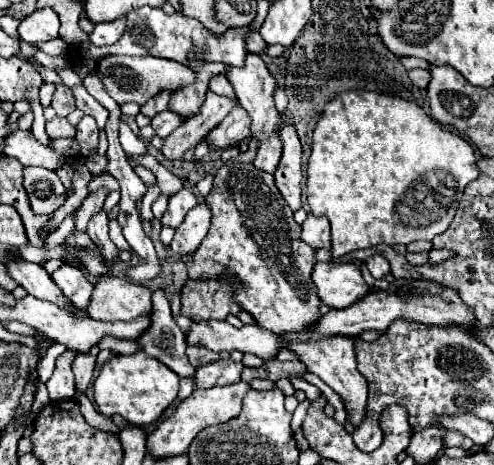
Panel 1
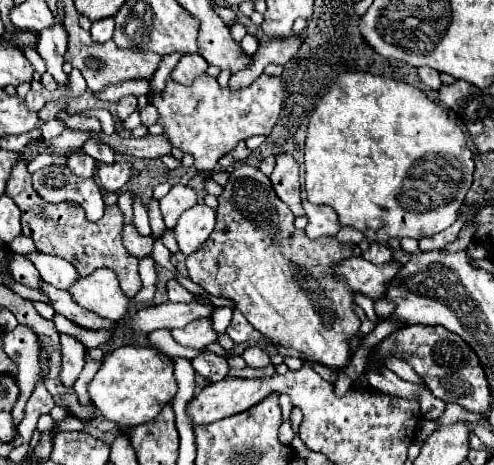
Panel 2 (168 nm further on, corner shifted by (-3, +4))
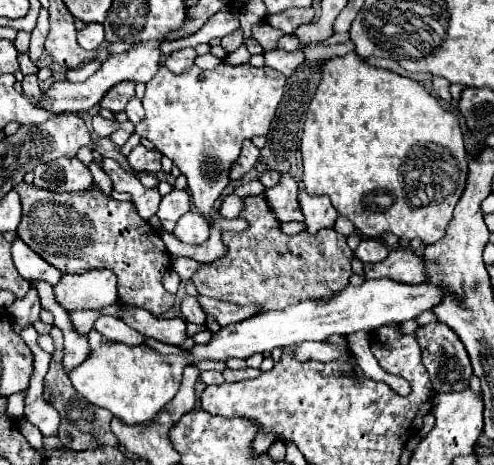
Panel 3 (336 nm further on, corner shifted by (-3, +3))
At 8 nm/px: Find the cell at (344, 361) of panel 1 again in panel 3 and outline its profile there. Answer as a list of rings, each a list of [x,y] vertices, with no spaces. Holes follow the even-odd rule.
[[[264,194],[246,196],[242,204],[238,218],[246,220],[248,228],[244,232],[224,232],[222,242],[228,246],[228,254],[214,262],[200,264],[194,272],[192,282],[200,294],[240,306],[260,304],[262,310],[280,310],[308,298],[326,300],[348,286],[354,252],[346,244],[346,236],[334,228],[324,228],[318,234],[300,232],[288,236],[282,232],[282,224],[276,220],[272,208],[268,208]]]

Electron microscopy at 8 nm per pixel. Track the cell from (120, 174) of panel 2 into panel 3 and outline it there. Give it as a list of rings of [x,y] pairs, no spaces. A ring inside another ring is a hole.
[[[136,146],[128,154],[128,164],[134,172],[160,172],[160,158],[162,154],[158,150],[148,150],[144,146]]]

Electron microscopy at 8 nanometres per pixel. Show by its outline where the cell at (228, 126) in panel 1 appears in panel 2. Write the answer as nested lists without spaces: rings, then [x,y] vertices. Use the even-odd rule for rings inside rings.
[[[206,73],[192,85],[168,79],[164,91],[154,93],[150,103],[158,109],[158,123],[164,127],[170,145],[192,155],[194,167],[200,175],[210,175],[218,159],[230,153],[242,139],[252,135],[270,135],[282,105],[282,77],[262,73],[256,81],[238,91],[220,87],[218,81]],[[206,91],[212,91],[208,99]]]

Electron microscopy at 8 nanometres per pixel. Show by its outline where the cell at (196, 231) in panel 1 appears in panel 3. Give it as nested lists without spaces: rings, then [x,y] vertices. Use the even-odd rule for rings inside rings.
[[[190,210],[178,220],[178,224],[174,228],[174,236],[184,244],[192,244],[192,246],[204,244],[210,236],[210,228],[208,228],[208,224],[204,224],[204,218],[198,216],[198,212]]]

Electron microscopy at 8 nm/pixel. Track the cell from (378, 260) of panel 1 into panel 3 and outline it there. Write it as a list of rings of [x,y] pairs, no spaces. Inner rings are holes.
[[[364,238],[360,242],[360,246],[354,250],[354,256],[360,258],[364,264],[368,262],[382,262],[388,256],[388,248],[382,240],[374,240],[374,238]]]

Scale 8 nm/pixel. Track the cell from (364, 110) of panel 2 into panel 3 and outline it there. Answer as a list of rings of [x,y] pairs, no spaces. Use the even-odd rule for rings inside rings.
[[[356,54],[330,58],[330,60],[324,62],[322,70],[324,70],[322,72],[322,82],[320,82],[312,102],[310,102],[308,118],[304,122],[304,136],[302,136],[302,144],[300,144],[302,162],[304,162],[306,192],[312,194],[312,196],[328,196],[332,200],[332,206],[340,212],[340,216],[348,218],[356,226],[356,230],[366,238],[380,238],[382,234],[390,232],[390,234],[396,234],[398,238],[406,238],[406,240],[420,238],[424,244],[438,242],[446,234],[446,228],[452,220],[454,206],[458,204],[458,200],[462,196],[462,190],[464,190],[464,184],[466,184],[466,178],[468,178],[468,174],[466,174],[468,172],[468,156],[466,156],[466,150],[464,150],[464,138],[462,138],[458,118],[450,112],[446,112],[438,104],[438,100],[434,96],[430,96],[430,92],[424,86],[420,86],[418,82],[414,82],[406,76],[400,76],[396,72],[384,70],[384,68],[378,70],[378,68],[366,64]]]

